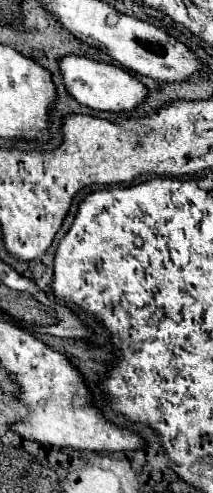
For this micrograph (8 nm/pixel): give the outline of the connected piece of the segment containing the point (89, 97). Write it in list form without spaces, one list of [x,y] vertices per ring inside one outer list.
[[[68,55],[60,61],[60,71],[64,75],[64,83],[70,95],[84,107],[90,107],[96,111],[112,111],[112,113],[134,111],[148,97],[148,89],[138,81],[138,77],[118,65]]]

